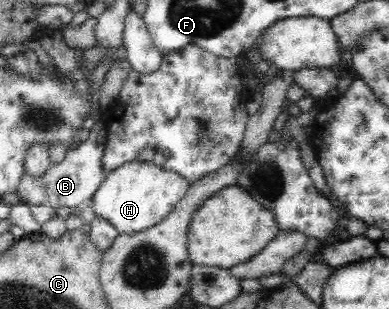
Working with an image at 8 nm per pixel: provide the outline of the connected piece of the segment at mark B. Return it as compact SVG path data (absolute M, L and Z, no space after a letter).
M104 118L100 119L88 133L84 134L80 144L66 153L64 161L59 165L50 165L47 175L41 179L32 177L25 172L19 183L19 196L21 202L33 205L47 205L51 208L68 207L77 208L80 204L89 203L105 178L103 170L103 154L105 150L106 124Z

